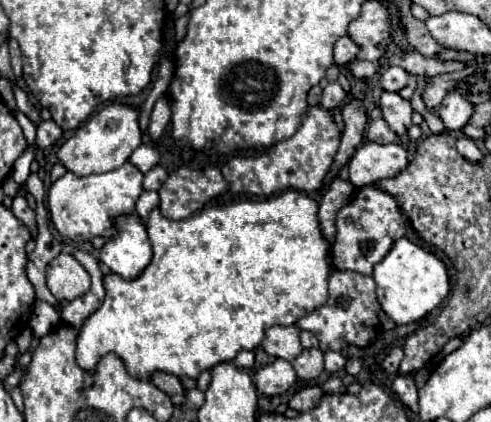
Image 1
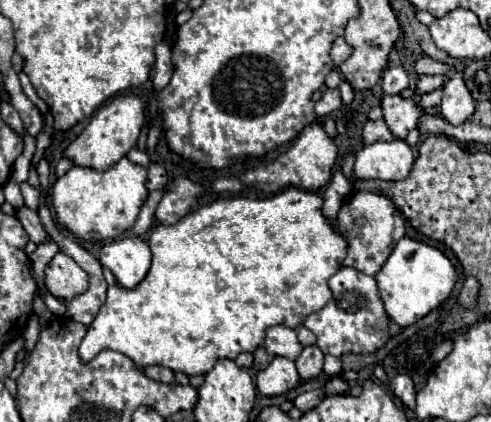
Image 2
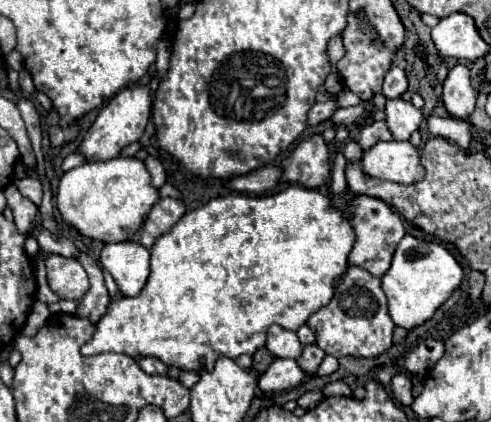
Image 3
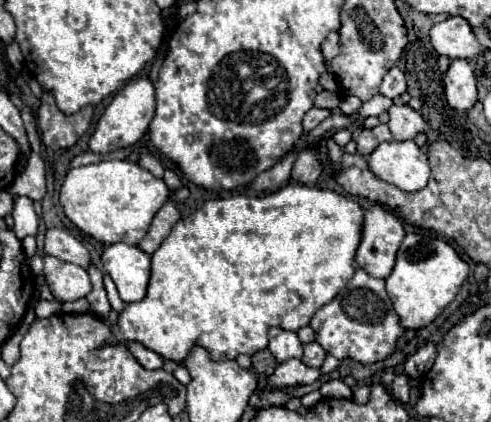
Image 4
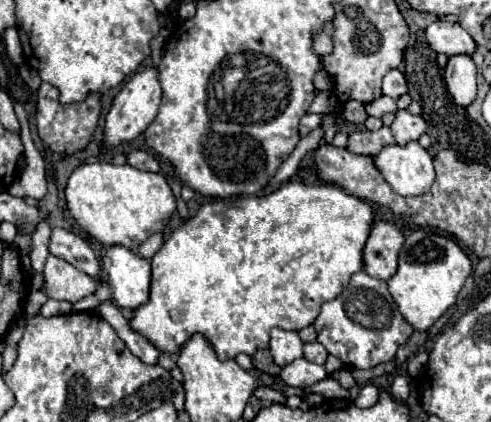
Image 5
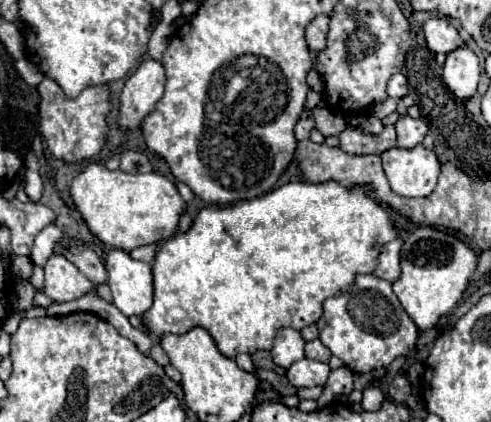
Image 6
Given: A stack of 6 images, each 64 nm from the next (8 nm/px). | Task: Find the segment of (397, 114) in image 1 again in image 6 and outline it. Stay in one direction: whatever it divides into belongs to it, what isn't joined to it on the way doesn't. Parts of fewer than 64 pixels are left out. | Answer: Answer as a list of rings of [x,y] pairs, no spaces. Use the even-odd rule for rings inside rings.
[[[402,116],[398,122],[396,122],[396,132],[398,132],[398,146],[400,148],[414,148],[418,146],[424,136],[428,134],[428,124],[420,118],[408,118],[408,116]]]

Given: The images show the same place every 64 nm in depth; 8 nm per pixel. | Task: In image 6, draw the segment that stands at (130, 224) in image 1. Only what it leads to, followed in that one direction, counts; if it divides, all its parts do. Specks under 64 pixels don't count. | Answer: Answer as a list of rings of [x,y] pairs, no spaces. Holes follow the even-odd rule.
[[[110,250],[104,264],[108,270],[108,286],[114,296],[114,306],[128,318],[142,316],[152,306],[152,268],[150,264],[132,260],[128,252],[124,250]]]

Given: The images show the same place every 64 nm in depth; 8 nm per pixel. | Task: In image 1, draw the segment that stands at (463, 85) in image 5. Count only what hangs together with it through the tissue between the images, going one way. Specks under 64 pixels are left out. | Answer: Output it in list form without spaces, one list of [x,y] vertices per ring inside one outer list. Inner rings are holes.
[[[452,90],[444,98],[444,102],[442,102],[440,110],[438,110],[438,116],[442,118],[446,130],[458,132],[470,120],[472,110],[474,110],[474,106],[464,98],[464,94]]]

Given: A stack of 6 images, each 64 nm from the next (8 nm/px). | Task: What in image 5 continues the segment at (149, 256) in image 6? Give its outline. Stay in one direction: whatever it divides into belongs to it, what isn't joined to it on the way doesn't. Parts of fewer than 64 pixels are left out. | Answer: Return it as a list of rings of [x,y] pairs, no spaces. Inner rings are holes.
[[[154,234],[154,236],[150,236],[144,244],[140,244],[140,246],[138,246],[136,254],[138,254],[140,258],[152,260],[152,256],[158,252],[158,248],[162,246],[162,242],[164,242],[164,236],[162,236],[162,234]]]

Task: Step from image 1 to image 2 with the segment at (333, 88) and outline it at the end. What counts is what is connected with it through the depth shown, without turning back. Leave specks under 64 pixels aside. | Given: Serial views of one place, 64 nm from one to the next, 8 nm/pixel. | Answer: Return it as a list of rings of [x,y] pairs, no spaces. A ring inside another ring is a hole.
[[[334,88],[334,90],[326,90],[326,92],[324,92],[324,96],[316,102],[314,112],[316,112],[318,118],[326,118],[326,116],[330,116],[334,110],[338,110],[340,106],[342,106],[340,92],[338,92],[338,88]]]

